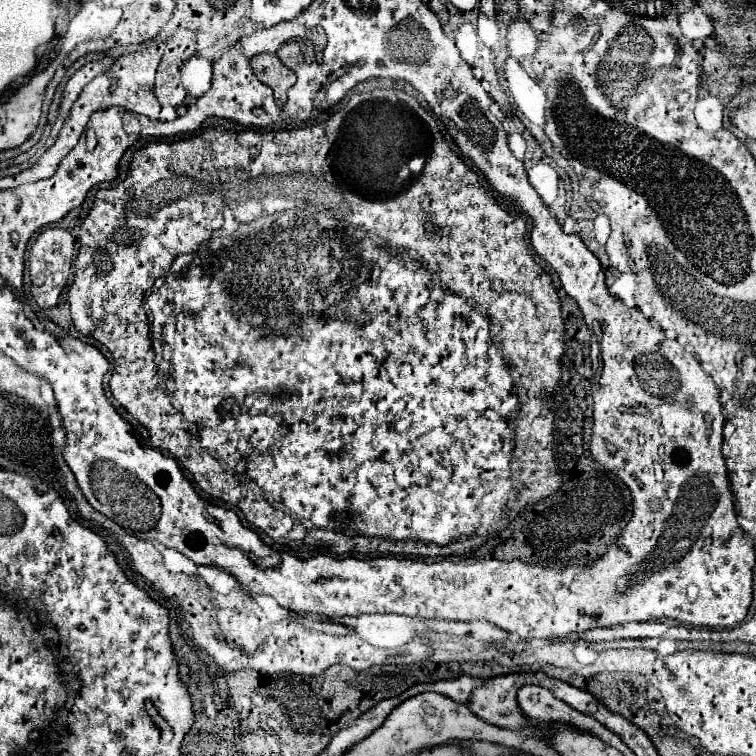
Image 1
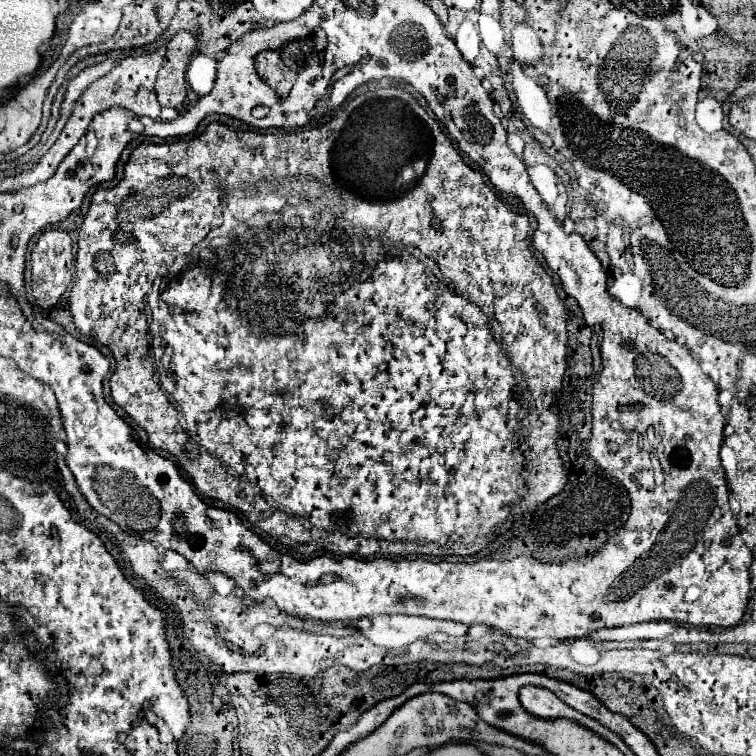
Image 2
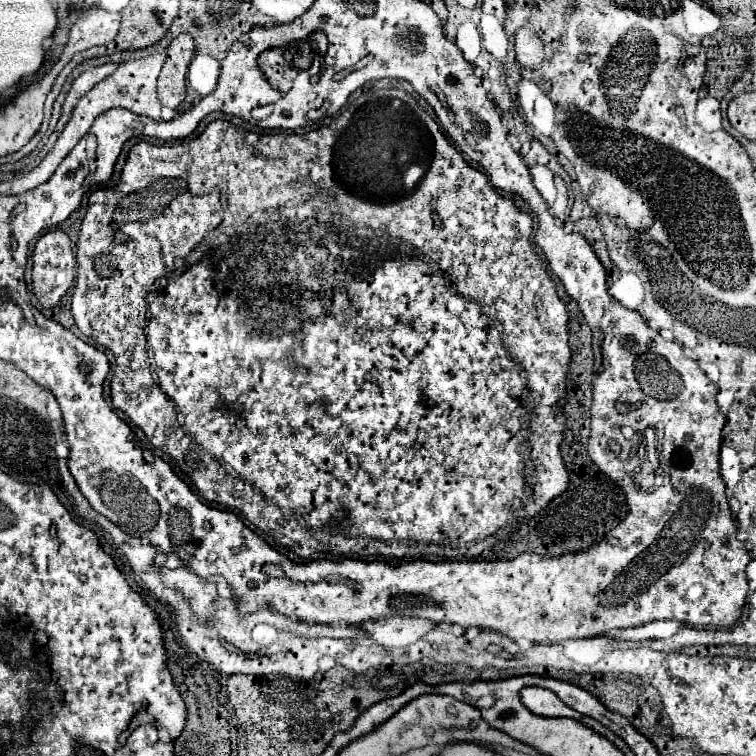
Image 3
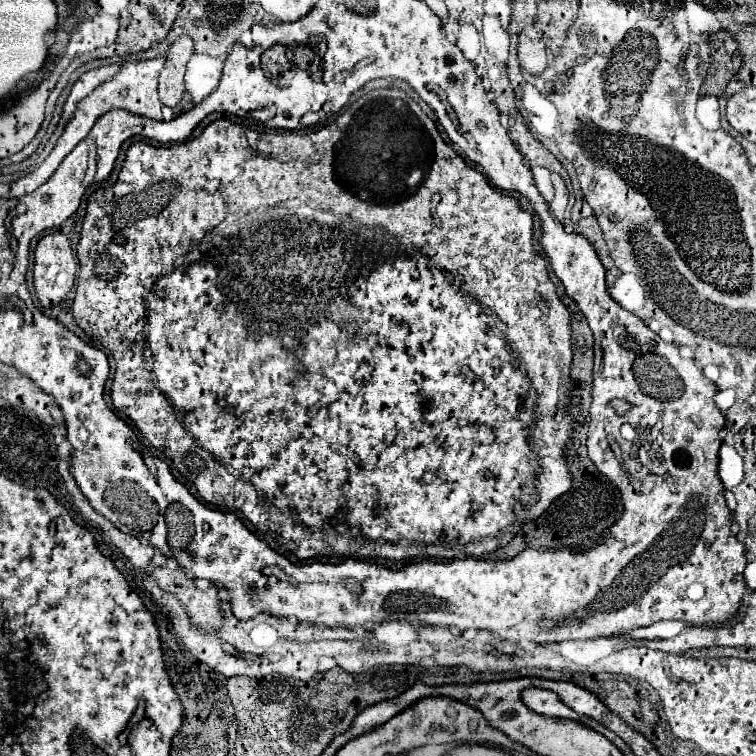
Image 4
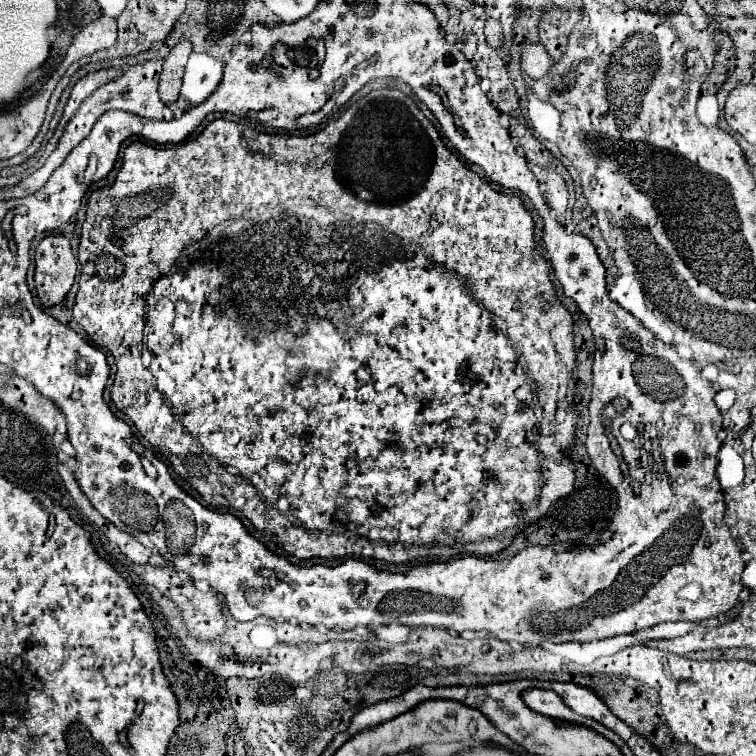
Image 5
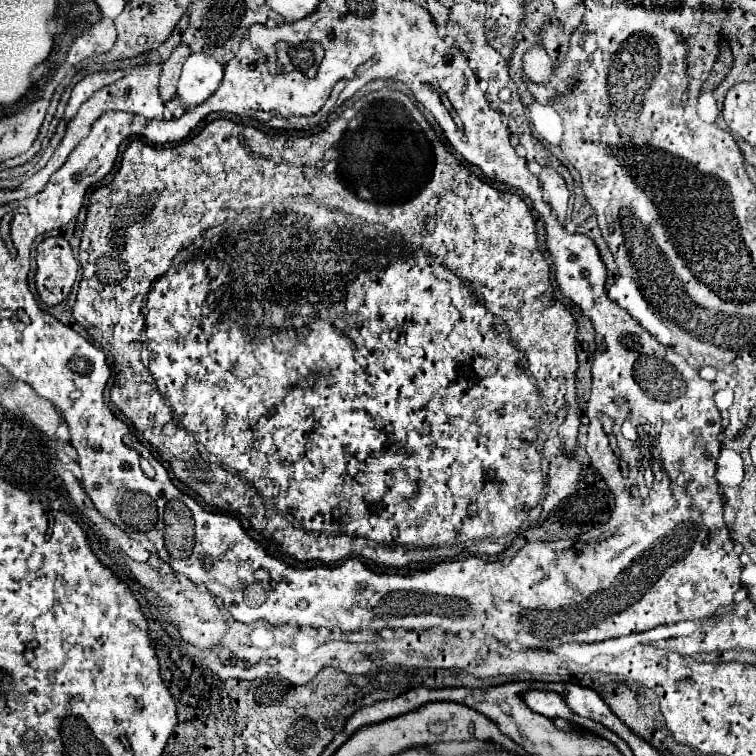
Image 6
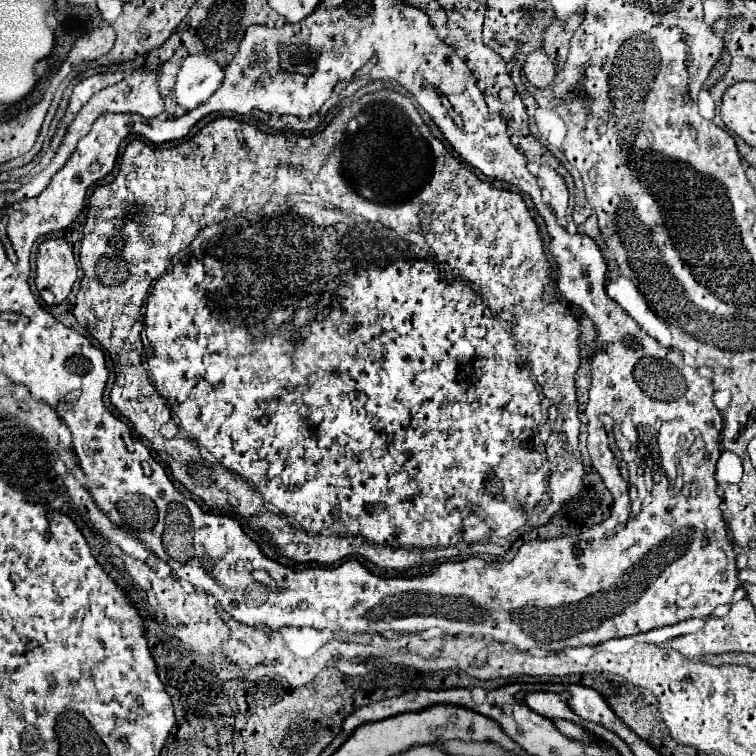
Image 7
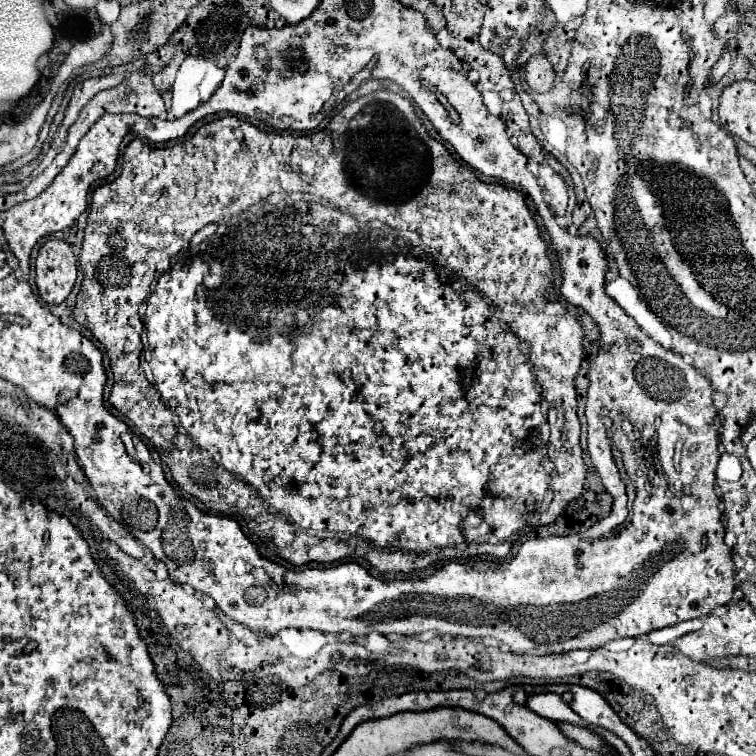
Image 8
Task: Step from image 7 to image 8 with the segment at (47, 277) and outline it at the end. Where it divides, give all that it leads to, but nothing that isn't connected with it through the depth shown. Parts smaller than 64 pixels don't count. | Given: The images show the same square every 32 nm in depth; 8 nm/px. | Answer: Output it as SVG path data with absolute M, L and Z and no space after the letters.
M48 240L36 256L36 286L46 304L62 304L76 282L76 258L64 240Z

